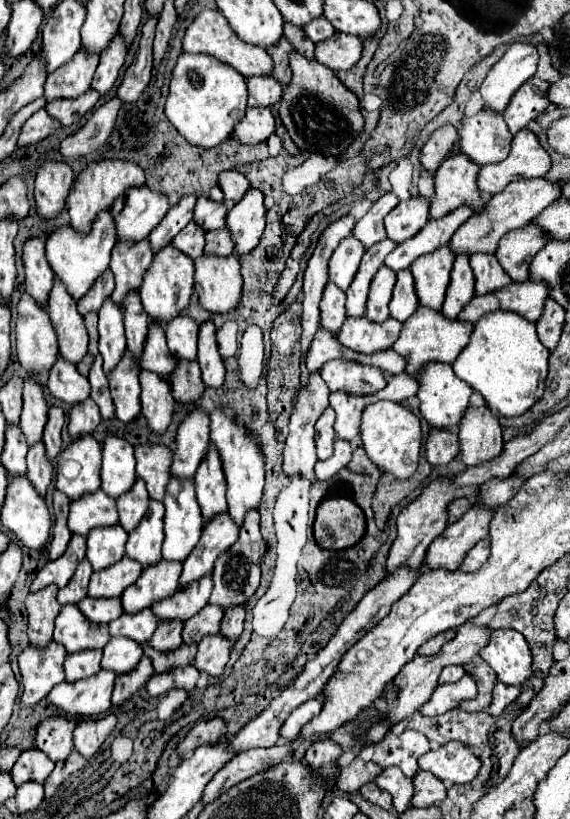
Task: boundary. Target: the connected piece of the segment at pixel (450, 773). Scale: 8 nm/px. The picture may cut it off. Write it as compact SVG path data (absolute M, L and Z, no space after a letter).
M447 742L447 744L443 744L439 750L431 750L431 752L427 752L427 754L423 754L421 758L419 758L419 768L421 770L425 770L425 772L431 772L431 774L435 774L439 780L449 780L449 782L453 782L453 784L459 784L459 782L471 782L475 776L477 776L477 772L479 772L479 758L471 752L471 750L467 750L467 746L465 744L461 744L461 742Z

